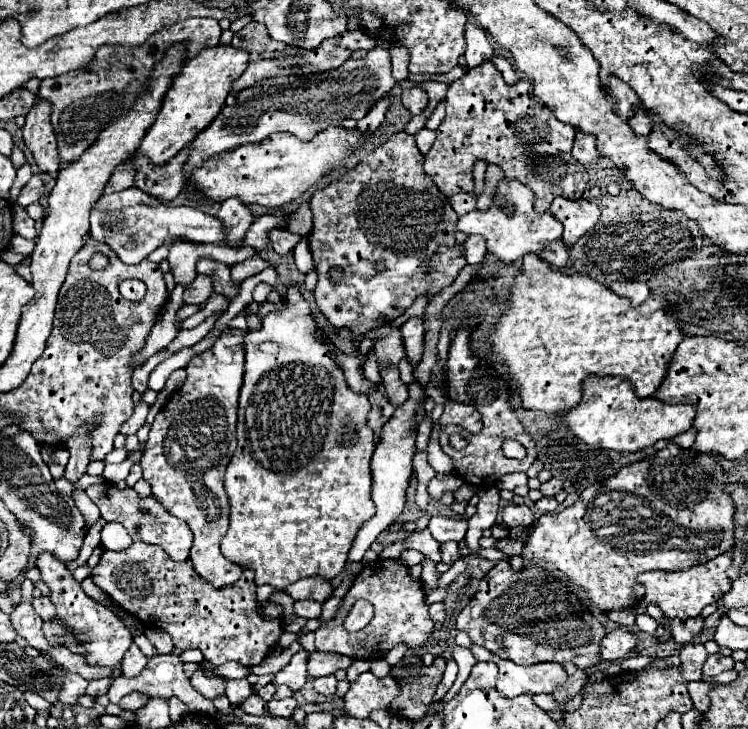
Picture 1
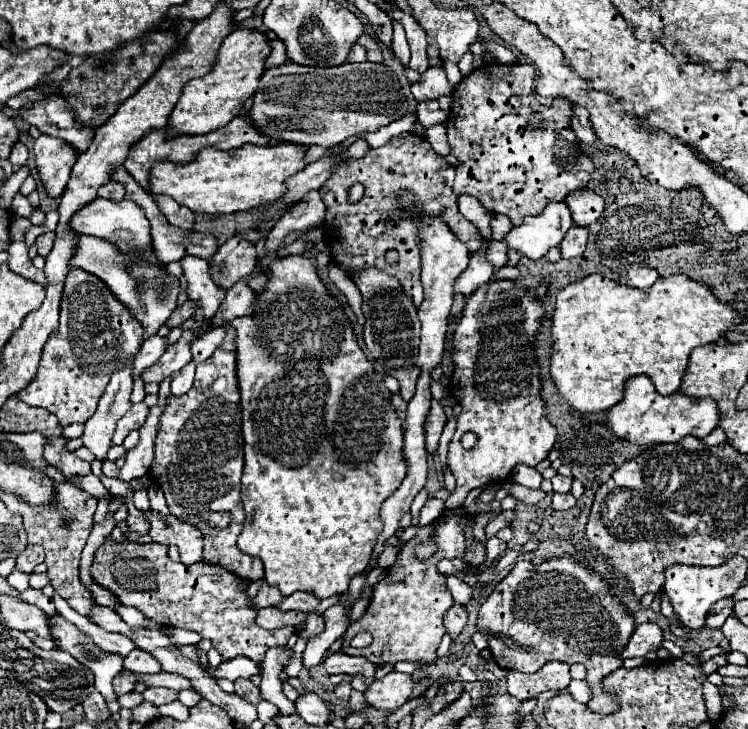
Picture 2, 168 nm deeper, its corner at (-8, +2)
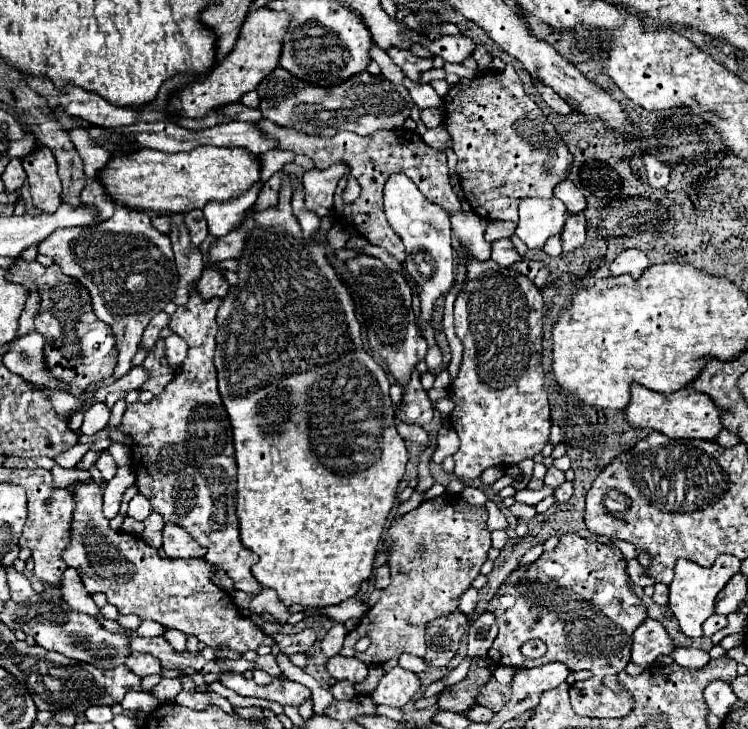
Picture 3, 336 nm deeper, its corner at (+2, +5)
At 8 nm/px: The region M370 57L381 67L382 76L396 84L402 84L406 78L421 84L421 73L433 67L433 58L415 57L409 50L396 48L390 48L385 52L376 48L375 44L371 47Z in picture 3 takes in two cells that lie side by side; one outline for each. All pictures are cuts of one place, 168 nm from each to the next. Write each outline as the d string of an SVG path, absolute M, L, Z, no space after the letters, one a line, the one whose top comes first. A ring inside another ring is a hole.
M375 44L371 47L370 57L379 64L382 76L387 80L392 81L392 83L402 84L403 80L406 79L402 69L396 63L393 63L387 52L376 48Z
M390 48L387 55L391 57L393 63L396 63L402 69L406 78L416 84L421 84L421 73L425 73L433 67L433 58L415 57L409 50Z

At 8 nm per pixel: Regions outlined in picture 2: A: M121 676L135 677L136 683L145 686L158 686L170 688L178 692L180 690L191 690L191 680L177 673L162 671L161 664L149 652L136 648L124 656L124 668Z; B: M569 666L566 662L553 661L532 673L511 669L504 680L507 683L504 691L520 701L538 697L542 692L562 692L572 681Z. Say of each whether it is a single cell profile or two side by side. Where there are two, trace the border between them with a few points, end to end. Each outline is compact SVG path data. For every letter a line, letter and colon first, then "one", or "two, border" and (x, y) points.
A: two, border (124, 668), (139, 673), (161, 671)
B: one

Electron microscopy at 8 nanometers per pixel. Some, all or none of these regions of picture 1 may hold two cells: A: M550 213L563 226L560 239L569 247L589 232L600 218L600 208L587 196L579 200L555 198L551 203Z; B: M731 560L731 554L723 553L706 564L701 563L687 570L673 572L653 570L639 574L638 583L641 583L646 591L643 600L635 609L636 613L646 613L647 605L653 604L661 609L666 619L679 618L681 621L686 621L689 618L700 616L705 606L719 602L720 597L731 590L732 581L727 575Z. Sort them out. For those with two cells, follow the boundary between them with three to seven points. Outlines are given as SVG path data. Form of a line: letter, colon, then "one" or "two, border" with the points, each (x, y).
A: one
B: one

